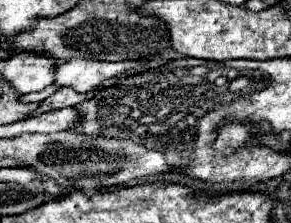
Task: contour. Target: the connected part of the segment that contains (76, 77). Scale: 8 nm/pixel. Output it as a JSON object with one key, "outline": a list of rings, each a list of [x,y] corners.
{"outline":[[[67,60],[53,68],[53,86],[71,86],[77,92],[89,92],[99,88],[105,78],[119,76],[131,68],[139,66],[133,60],[123,62],[101,62],[101,60]]]}

